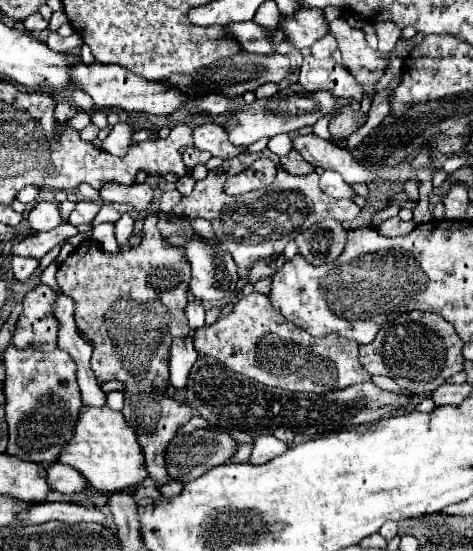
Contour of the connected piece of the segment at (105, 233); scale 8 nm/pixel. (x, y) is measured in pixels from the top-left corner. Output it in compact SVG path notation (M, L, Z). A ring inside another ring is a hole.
M104 222L104 224L96 224L94 232L92 232L92 240L98 242L104 250L108 252L118 252L118 242L114 238L114 222Z

